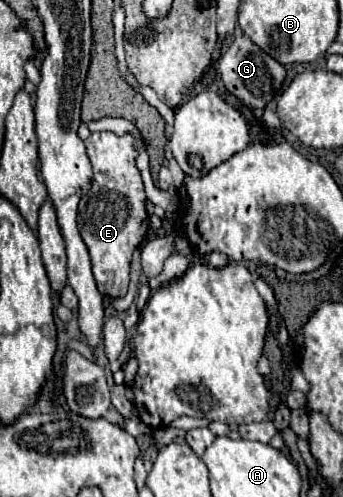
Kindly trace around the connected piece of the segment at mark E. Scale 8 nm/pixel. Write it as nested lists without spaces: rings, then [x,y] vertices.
[[[96,131],[84,141],[88,159],[94,169],[92,187],[78,205],[78,229],[90,251],[92,271],[102,295],[112,299],[124,297],[130,281],[132,253],[140,247],[146,237],[150,219],[146,213],[146,193],[136,167],[138,151],[134,147],[134,135],[124,133],[122,137],[112,131]]]

